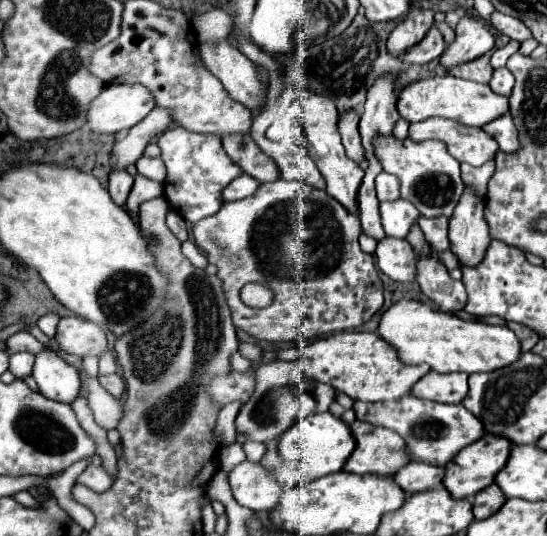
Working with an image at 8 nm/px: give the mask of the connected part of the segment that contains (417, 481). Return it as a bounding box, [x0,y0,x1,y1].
[394,462,444,494]

